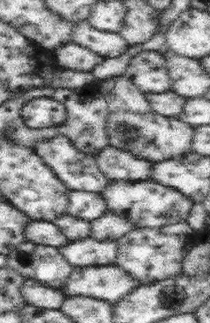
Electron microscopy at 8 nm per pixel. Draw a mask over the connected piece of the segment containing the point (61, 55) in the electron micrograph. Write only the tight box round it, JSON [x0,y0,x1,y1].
[53,41,106,72]

